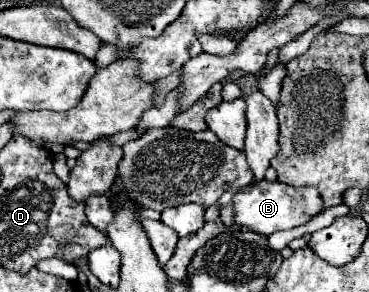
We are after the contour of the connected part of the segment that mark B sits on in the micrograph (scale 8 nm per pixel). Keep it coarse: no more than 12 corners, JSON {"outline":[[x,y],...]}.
{"outline":[[252,184],[232,200],[234,224],[262,236],[322,212],[314,188]]}

